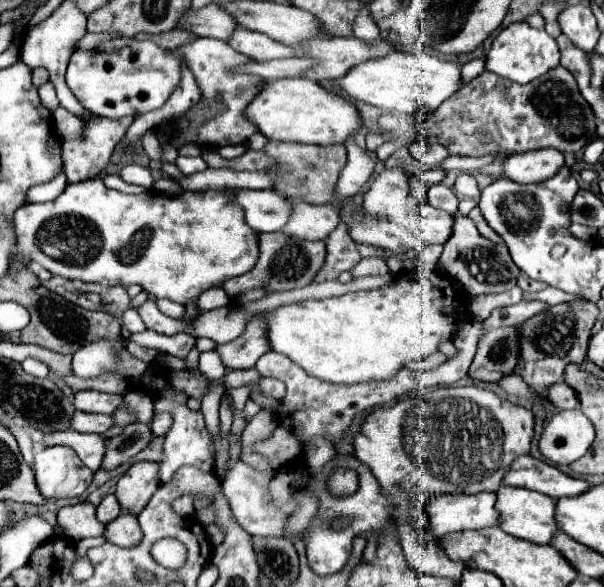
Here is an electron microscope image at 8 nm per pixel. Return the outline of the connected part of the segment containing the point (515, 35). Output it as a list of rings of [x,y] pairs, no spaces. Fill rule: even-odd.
[[[517,21],[499,31],[499,35],[493,39],[493,45],[485,59],[485,69],[511,79],[515,83],[527,83],[535,77],[545,75],[549,69],[559,65],[559,47],[553,37],[549,37],[545,31],[539,31],[531,27],[527,21]]]

